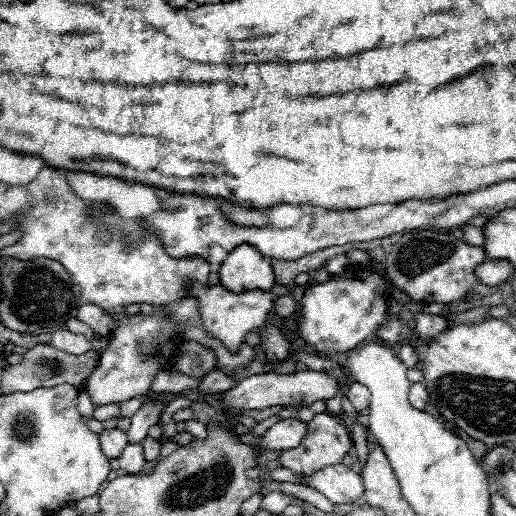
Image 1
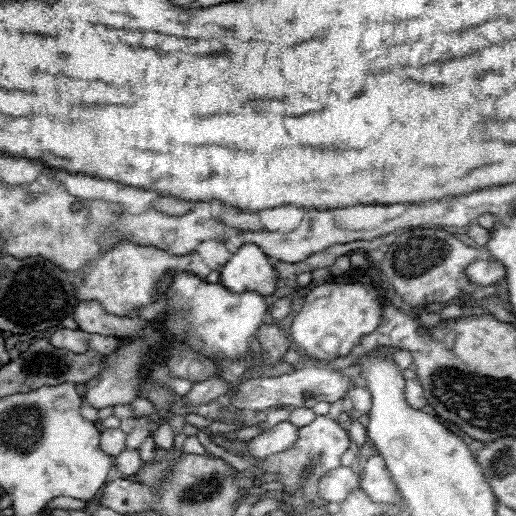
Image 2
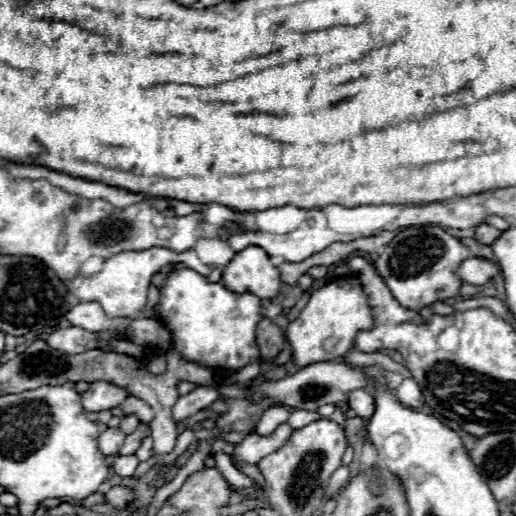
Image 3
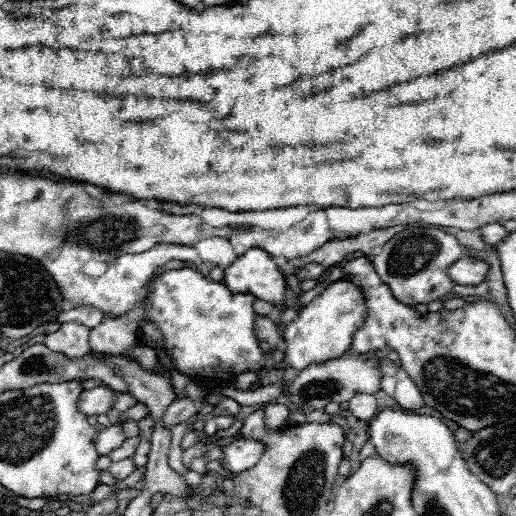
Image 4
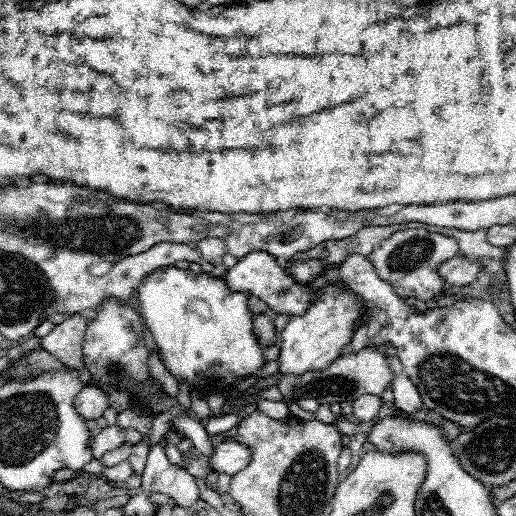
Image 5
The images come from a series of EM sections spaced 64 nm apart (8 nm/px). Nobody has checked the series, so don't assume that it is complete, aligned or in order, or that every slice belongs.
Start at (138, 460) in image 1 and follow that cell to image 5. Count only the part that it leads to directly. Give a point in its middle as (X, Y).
(123, 472)

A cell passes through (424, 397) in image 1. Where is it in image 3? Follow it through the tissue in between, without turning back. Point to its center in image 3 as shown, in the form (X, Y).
(410, 393)

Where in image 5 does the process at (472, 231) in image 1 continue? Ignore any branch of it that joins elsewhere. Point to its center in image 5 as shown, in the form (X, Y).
(498, 236)

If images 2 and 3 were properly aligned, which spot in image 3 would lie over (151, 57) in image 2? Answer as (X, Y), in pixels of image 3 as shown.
(151, 57)

